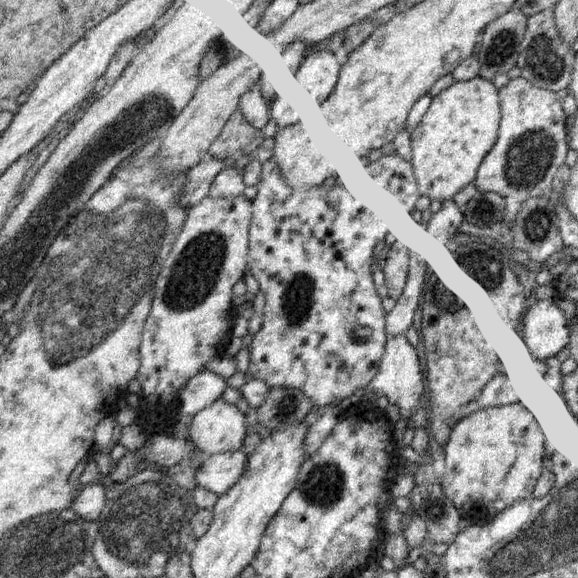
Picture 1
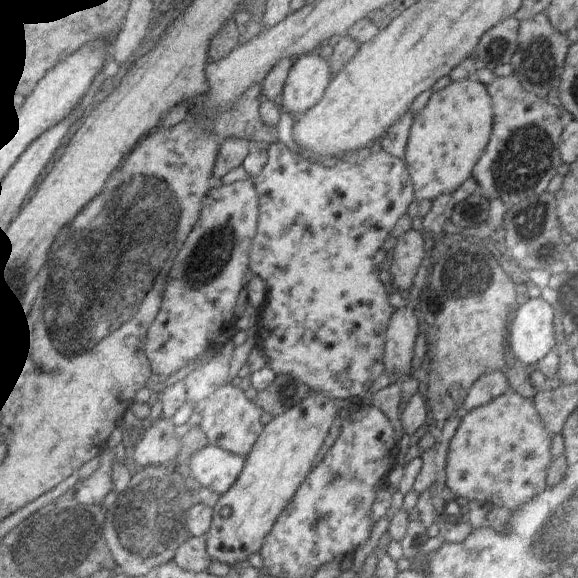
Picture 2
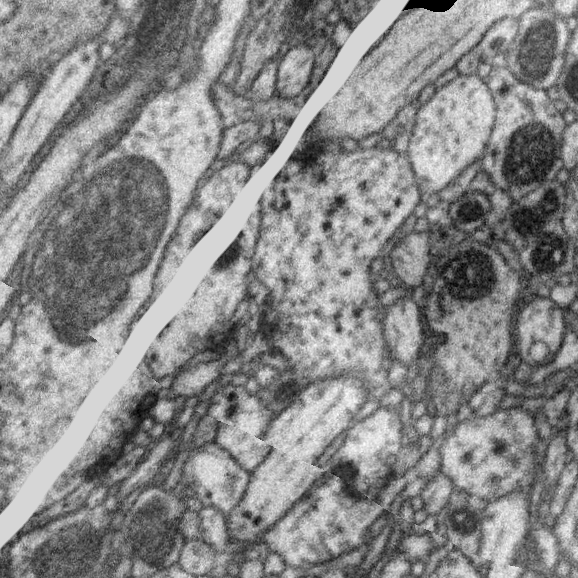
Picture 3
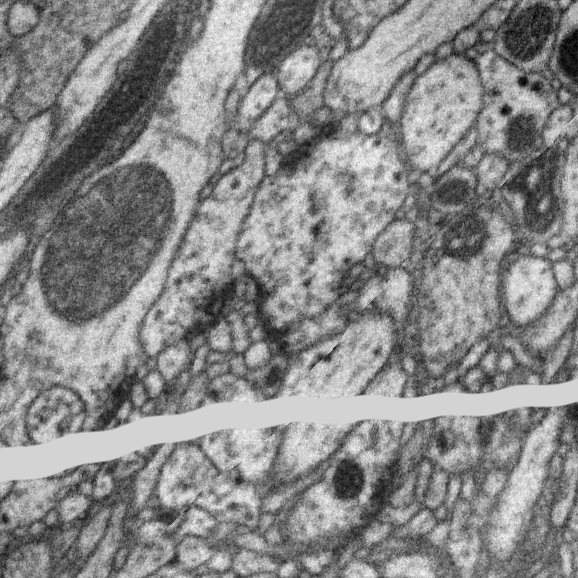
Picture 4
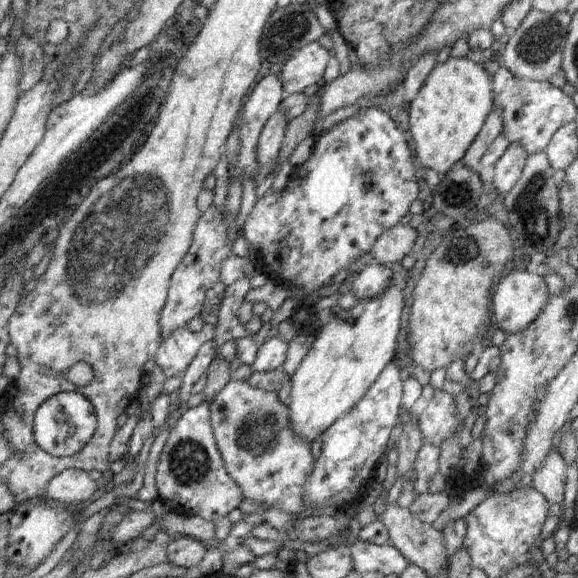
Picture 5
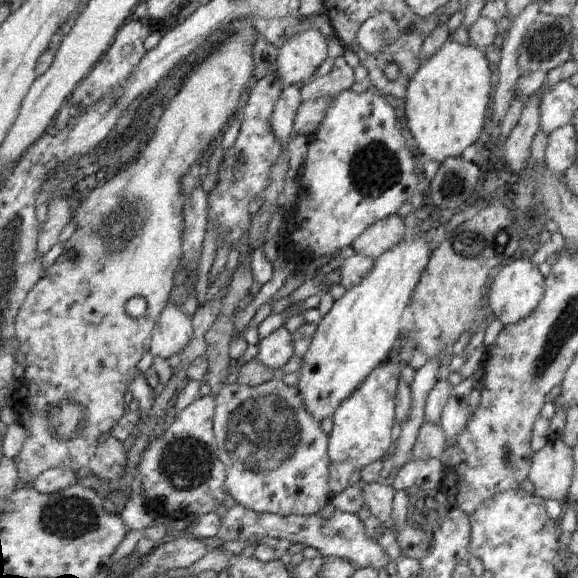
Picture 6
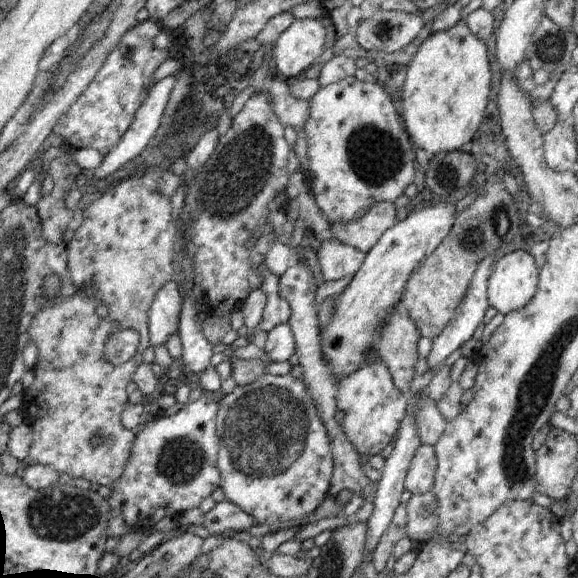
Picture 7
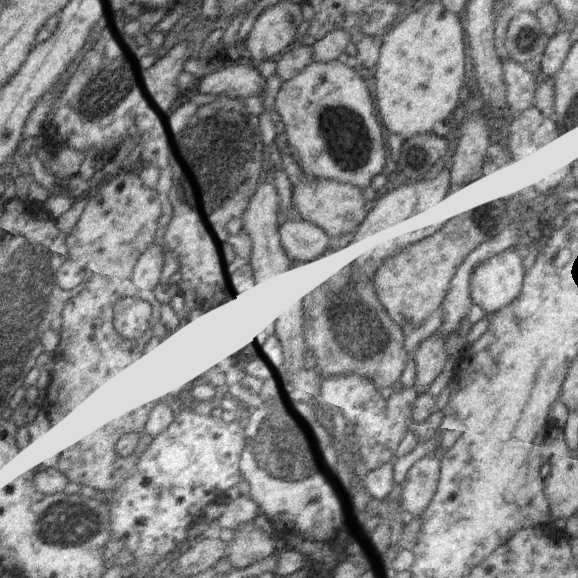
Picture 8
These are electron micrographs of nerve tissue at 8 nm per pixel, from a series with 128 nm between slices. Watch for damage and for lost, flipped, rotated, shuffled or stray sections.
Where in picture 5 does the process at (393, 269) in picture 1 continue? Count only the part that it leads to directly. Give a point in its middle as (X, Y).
(392, 246)

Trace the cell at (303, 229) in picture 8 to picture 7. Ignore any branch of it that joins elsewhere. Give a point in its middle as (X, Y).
(337, 260)

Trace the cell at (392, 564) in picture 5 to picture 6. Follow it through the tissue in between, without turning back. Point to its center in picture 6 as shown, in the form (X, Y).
(342, 536)

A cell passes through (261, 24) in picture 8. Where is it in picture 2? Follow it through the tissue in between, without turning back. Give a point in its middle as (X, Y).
(309, 77)

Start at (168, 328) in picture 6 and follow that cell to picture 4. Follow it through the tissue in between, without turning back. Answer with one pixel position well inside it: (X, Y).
(174, 360)

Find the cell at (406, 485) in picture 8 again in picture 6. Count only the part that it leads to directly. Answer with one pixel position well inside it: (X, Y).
(417, 475)

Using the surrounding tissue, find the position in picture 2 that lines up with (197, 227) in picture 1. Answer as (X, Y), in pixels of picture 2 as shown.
(203, 222)

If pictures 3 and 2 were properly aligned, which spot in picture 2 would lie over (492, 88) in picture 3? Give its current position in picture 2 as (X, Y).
(492, 86)

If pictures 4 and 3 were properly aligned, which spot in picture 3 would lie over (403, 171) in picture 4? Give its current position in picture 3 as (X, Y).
(413, 181)

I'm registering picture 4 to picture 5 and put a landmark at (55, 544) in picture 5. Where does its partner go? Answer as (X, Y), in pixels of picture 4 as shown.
(51, 566)

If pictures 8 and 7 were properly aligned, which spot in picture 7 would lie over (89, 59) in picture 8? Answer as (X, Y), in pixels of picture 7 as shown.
(94, 81)

